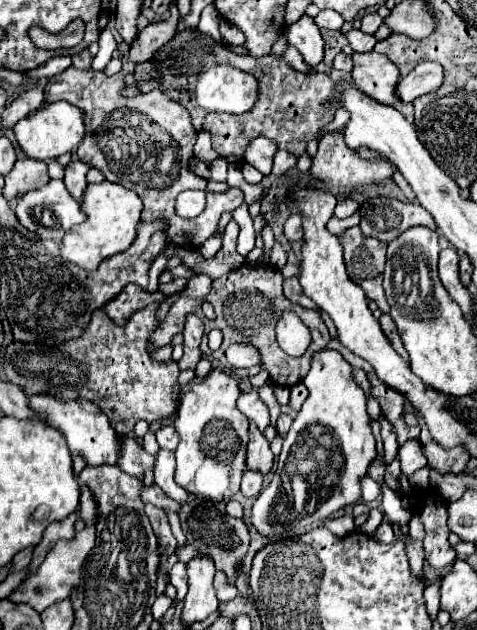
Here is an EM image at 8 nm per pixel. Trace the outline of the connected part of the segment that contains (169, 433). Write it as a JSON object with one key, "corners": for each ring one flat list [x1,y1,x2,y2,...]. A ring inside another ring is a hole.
{"corners":[[163,427,157,431,157,443,163,447,163,449,169,449,169,451,175,451,177,443,179,443,179,437,177,437,177,431,173,427]]}

